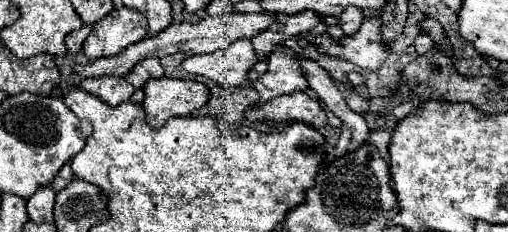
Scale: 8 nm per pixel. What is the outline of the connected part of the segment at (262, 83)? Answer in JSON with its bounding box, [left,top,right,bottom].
[252,50,308,102]

